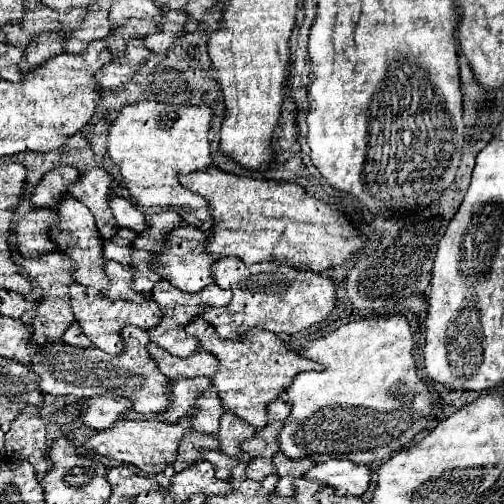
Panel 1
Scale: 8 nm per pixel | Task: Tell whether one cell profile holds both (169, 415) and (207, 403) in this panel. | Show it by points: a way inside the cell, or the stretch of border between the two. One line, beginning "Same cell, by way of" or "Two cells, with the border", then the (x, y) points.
Two cells, with the border (191, 417), (197, 412), (197, 399), (200, 396), (202, 396), (202, 394), (208, 393), (209, 391), (213, 391)

